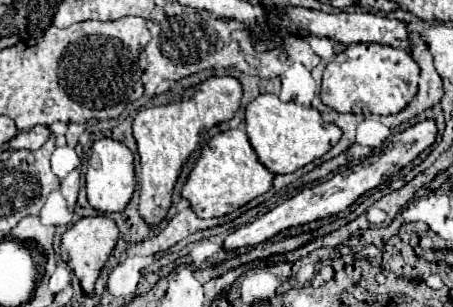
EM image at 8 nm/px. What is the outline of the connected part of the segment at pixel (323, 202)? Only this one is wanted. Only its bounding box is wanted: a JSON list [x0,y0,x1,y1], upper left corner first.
[224,119,436,249]

